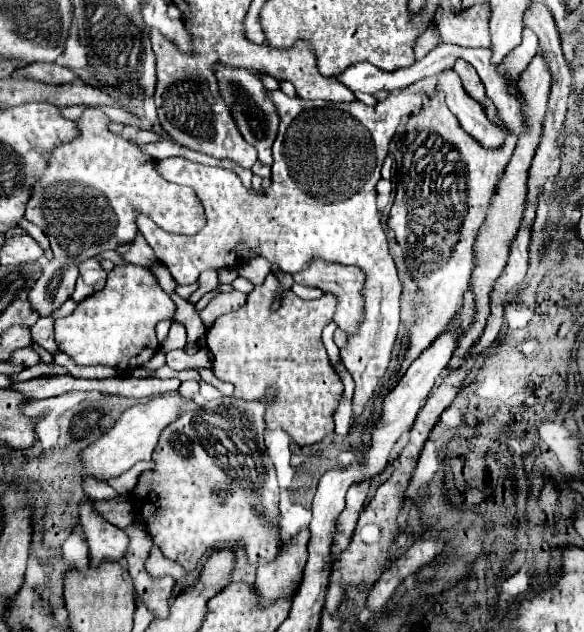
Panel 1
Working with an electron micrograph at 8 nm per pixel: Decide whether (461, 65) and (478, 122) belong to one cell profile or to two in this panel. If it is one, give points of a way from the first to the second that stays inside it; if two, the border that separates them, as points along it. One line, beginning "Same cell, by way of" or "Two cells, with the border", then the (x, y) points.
Two cells, with the border (453, 68), (458, 74), (459, 80), (461, 80), (464, 91), (474, 101), (477, 101), (484, 107), (484, 111), (494, 123), (501, 124)

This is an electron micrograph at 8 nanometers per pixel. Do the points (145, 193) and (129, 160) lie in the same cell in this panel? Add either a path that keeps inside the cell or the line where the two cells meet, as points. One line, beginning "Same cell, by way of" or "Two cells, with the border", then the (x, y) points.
Same cell, by way of (133, 178)

